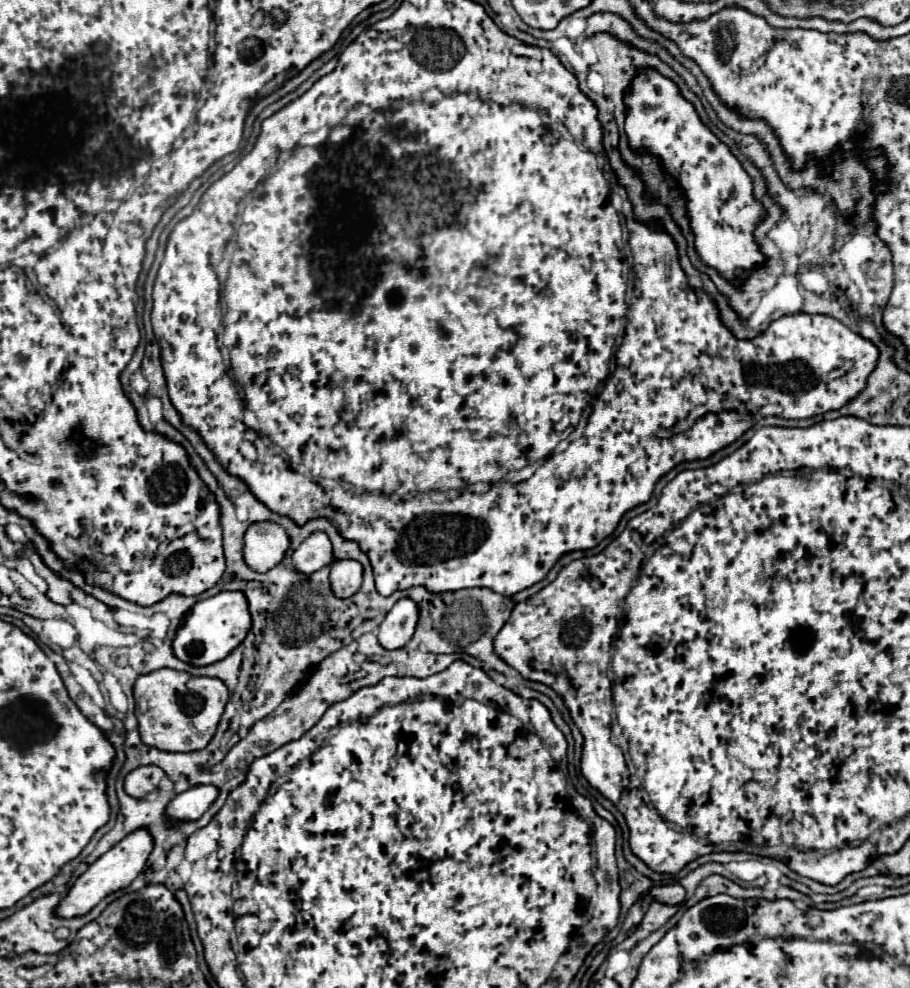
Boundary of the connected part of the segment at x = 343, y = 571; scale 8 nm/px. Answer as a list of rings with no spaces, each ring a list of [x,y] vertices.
[[[339,559],[331,565],[331,587],[339,597],[351,597],[363,583],[363,565],[353,559]]]

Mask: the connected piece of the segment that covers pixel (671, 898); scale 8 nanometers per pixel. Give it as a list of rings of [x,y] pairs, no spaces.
[[[679,883],[663,885],[663,887],[653,887],[651,889],[651,899],[665,903],[665,905],[681,905],[685,901],[685,889]]]

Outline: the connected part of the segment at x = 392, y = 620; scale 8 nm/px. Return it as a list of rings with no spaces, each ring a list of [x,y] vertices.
[[[399,599],[377,629],[379,643],[387,649],[399,649],[407,645],[407,641],[415,633],[417,619],[419,619],[417,603],[413,599]]]

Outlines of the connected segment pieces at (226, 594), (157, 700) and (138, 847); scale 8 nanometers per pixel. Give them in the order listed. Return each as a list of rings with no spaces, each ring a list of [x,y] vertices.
[[[219,591],[217,595],[203,599],[191,607],[183,625],[177,629],[173,651],[175,655],[191,665],[211,665],[225,659],[249,633],[251,613],[247,597],[241,591]]]
[[[157,669],[135,681],[135,715],[143,743],[161,751],[199,751],[213,739],[229,701],[229,689],[217,677],[193,677],[185,671]]]
[[[141,827],[141,829],[135,829],[133,833],[129,833],[115,847],[111,847],[103,857],[99,857],[93,865],[89,865],[89,869],[77,879],[77,883],[71,887],[71,891],[63,897],[63,903],[59,903],[59,917],[85,915],[107,895],[129,887],[137,879],[137,875],[143,871],[151,851],[153,851],[153,837],[151,837],[149,829]]]

